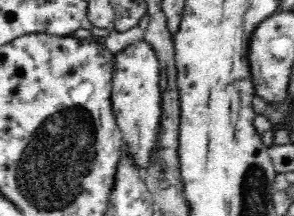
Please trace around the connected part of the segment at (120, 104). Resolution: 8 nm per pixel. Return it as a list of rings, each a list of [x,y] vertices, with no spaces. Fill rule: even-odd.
[[[144,39],[128,45],[121,52],[114,53],[112,108],[123,136],[122,140],[130,147],[130,151],[134,151],[135,162],[142,170],[147,167],[151,158],[162,113],[159,65],[153,48]]]

